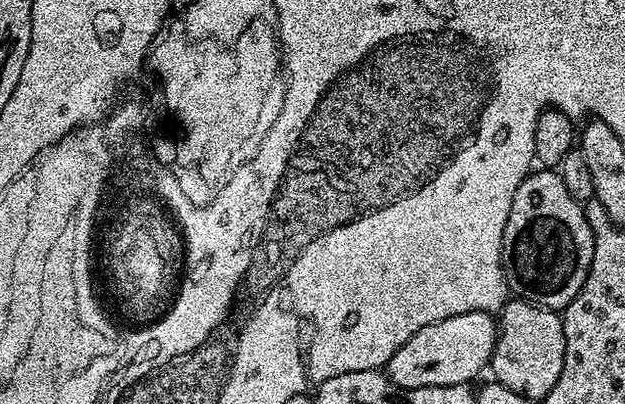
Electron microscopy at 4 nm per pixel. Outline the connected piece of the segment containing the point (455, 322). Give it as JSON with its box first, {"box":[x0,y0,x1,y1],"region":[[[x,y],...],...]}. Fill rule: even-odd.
{"box":[385,312,496,388],"region":[[[469,312],[424,326],[392,354],[385,373],[398,388],[427,388],[470,384],[490,363],[496,339],[496,320],[488,312]]]}

